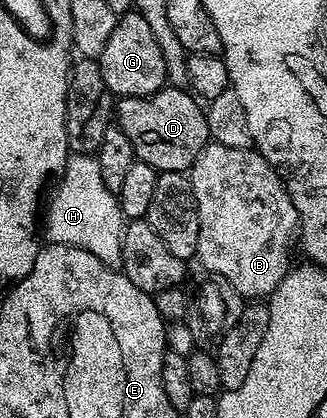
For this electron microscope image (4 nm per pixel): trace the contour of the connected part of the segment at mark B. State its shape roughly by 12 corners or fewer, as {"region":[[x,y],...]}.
{"region":[[255,149],[192,162],[198,263],[245,300],[290,270],[300,214]]}

